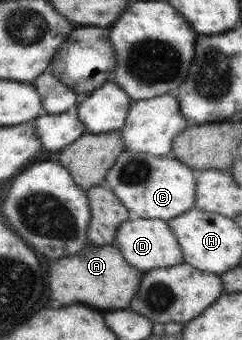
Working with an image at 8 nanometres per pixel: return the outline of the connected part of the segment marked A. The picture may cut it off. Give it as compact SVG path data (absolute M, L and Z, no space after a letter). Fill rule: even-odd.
M88 244L72 255L48 263L48 267L46 267L46 281L48 281L48 289L50 289L50 299L58 301L60 305L78 303L88 308L102 309L102 311L108 312L128 309L128 301L131 301L136 287L138 287L140 276L141 272L135 267L128 265L122 259L120 250L110 244L105 246Z

